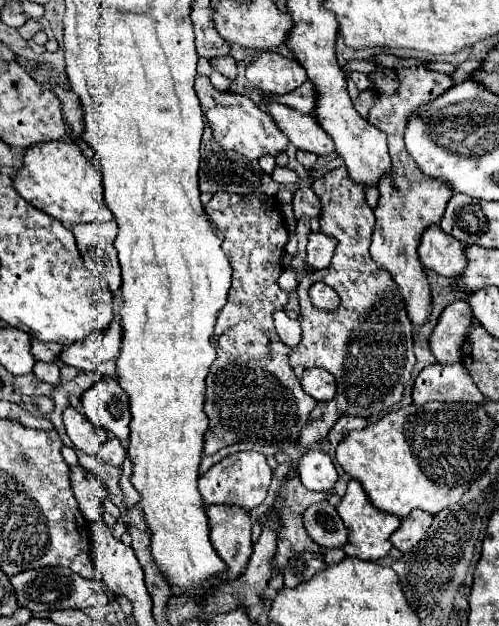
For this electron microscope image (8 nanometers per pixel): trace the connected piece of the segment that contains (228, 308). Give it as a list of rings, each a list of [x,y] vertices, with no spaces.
[[[214,193],[214,197],[206,205],[206,213],[212,223],[224,233],[222,249],[232,263],[232,287],[230,299],[224,309],[218,313],[216,321],[216,361],[206,377],[206,405],[204,411],[210,419],[210,427],[204,435],[203,456],[220,451],[222,447],[234,443],[254,443],[254,445],[268,445],[268,447],[288,447],[298,439],[300,429],[308,421],[310,411],[316,405],[316,399],[302,391],[298,377],[294,375],[288,353],[290,349],[278,339],[272,313],[284,309],[288,303],[288,293],[280,289],[278,277],[284,271],[284,247],[288,243],[288,225],[282,217],[278,203],[268,195],[230,195],[230,193]]]

